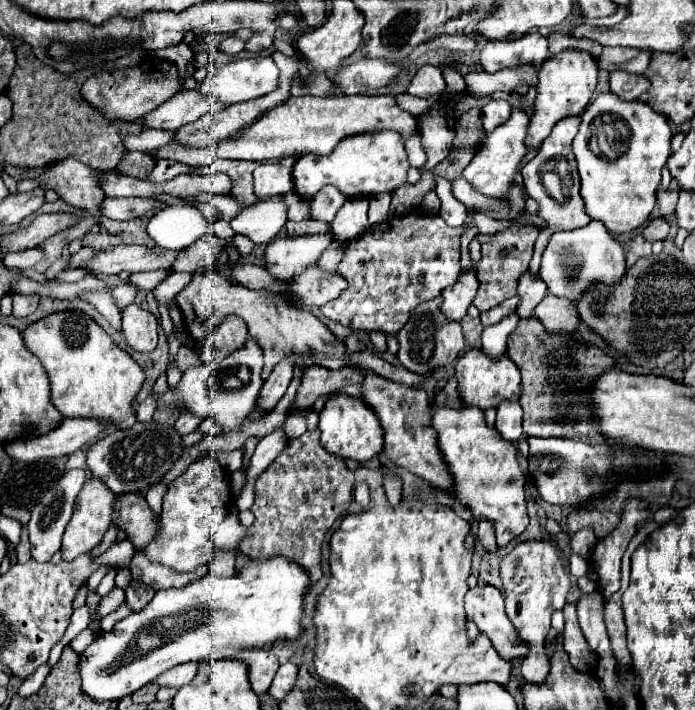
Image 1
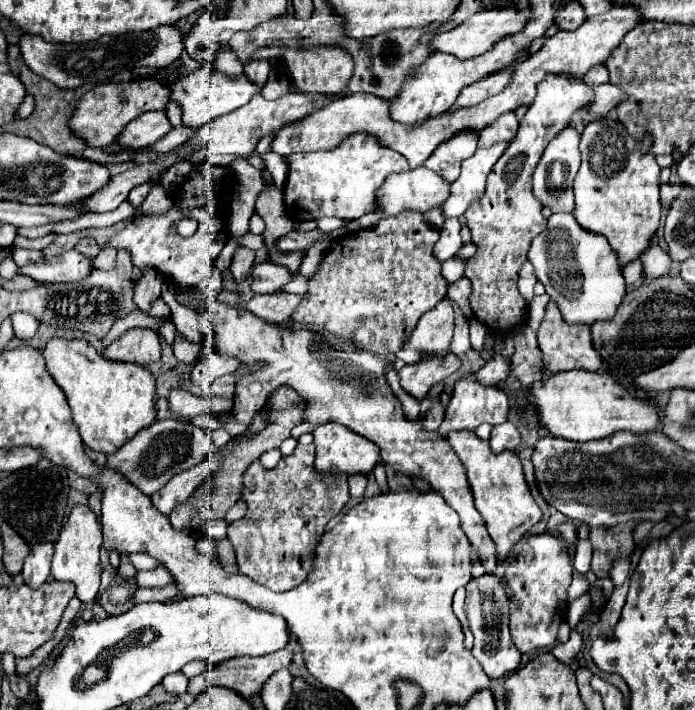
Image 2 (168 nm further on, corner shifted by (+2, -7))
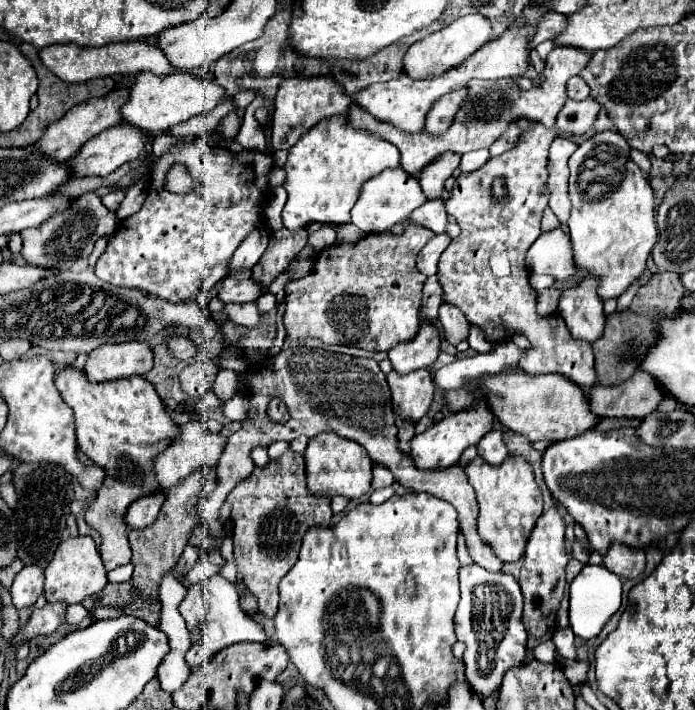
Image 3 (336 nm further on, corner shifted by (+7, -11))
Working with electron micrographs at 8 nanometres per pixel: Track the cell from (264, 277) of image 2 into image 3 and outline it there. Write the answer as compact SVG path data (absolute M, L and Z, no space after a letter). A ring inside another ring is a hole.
M225 277L223 289L219 291L217 297L223 303L249 303L249 301L257 301L263 293L265 293L263 285L257 283L255 279L237 281L233 277Z

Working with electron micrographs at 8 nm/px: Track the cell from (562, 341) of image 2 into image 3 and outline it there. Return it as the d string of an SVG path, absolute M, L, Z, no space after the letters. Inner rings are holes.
M529 121L529 129L521 133L517 145L505 155L491 157L481 169L469 175L459 175L451 197L447 199L447 211L453 215L461 227L459 237L451 241L447 251L439 261L439 283L445 291L445 301L457 305L471 325L477 325L489 343L501 343L511 339L515 333L525 335L533 349L519 361L520 367L529 374L561 373L575 379L581 387L591 387L595 383L593 351L585 341L575 341L569 337L569 329L559 313L547 317L537 317L535 313L535 289L529 285L529 273L525 267L525 253L529 245L541 233L541 215L547 207L545 195L545 175L547 175L547 151L553 143L557 131L545 127L539 121Z

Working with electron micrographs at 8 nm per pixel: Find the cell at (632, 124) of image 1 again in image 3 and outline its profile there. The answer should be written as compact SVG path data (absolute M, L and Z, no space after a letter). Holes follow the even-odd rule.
M603 131L603 133L595 133L593 137L585 139L577 147L577 151L571 155L569 169L571 169L569 197L571 197L573 207L571 207L571 217L567 225L569 225L575 263L579 267L579 277L575 281L565 283L563 287L571 287L579 283L583 275L591 273L601 279L599 297L603 301L611 297L619 297L645 271L647 257L651 255L651 249L657 241L653 189L647 177L643 175L643 171L633 163L629 143L617 131Z

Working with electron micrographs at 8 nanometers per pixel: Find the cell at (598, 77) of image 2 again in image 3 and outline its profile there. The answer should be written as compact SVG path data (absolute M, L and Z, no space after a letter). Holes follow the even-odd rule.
M581 75L573 77L569 81L569 99L575 99L575 101L581 101L581 99L587 99L589 97L589 85L585 83L585 79L581 79Z

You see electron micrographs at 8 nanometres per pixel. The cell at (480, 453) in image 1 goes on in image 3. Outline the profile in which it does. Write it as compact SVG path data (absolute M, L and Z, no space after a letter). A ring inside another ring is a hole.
M477 455L465 465L465 475L477 495L477 531L481 539L491 545L501 561L519 561L525 551L525 543L543 513L541 491L535 485L531 465L523 457L511 455L501 465L489 465Z

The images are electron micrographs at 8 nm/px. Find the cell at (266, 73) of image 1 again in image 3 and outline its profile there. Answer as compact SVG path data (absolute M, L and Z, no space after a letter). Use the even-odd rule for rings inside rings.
M139 73L135 85L131 87L129 103L125 103L125 121L131 121L135 127L141 127L143 131L157 135L197 115L213 111L225 97L227 91L223 87L191 73L175 73L163 79L159 79L157 75L153 77L153 73Z

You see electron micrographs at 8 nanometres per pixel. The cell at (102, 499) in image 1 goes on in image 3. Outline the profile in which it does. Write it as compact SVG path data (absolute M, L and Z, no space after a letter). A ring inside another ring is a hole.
M77 535L77 537L65 539L57 547L51 563L45 569L45 597L51 603L53 601L65 601L69 605L81 603L85 597L101 591L105 587L105 583L107 583L107 571L101 563L99 551L91 537Z

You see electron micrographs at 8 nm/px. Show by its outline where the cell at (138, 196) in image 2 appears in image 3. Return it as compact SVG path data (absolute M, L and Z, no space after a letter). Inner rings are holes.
M115 189L115 191L111 191L109 195L103 197L103 205L109 207L111 211L113 211L113 209L119 209L119 203L123 201L123 197L125 197L125 193L119 191L119 189Z

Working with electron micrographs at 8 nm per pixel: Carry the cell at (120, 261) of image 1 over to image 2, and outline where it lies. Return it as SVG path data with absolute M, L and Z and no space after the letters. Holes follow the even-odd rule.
M72 249L56 257L42 257L36 263L20 267L18 273L38 283L68 283L86 279L92 269L94 269L92 259Z

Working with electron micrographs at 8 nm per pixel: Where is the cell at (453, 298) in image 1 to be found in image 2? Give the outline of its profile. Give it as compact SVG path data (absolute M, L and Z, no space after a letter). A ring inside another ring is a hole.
M444 299L442 303L438 303L438 307L434 307L434 311L422 315L418 327L406 341L406 347L402 347L396 357L404 363L416 363L426 357L444 357L450 351L452 331L454 309L452 301Z

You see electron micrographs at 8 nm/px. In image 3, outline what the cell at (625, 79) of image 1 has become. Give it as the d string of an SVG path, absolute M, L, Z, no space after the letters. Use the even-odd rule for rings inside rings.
M587 97L583 101L569 99L557 115L555 129L559 133L567 133L567 135L585 135L593 129L599 109L601 109L601 105L593 97Z

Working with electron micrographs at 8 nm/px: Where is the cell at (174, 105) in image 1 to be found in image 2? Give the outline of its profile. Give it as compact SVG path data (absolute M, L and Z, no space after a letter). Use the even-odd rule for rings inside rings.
M150 111L140 115L138 119L132 119L124 127L122 135L118 137L118 145L126 149L142 149L162 139L170 129L172 127L166 111Z

